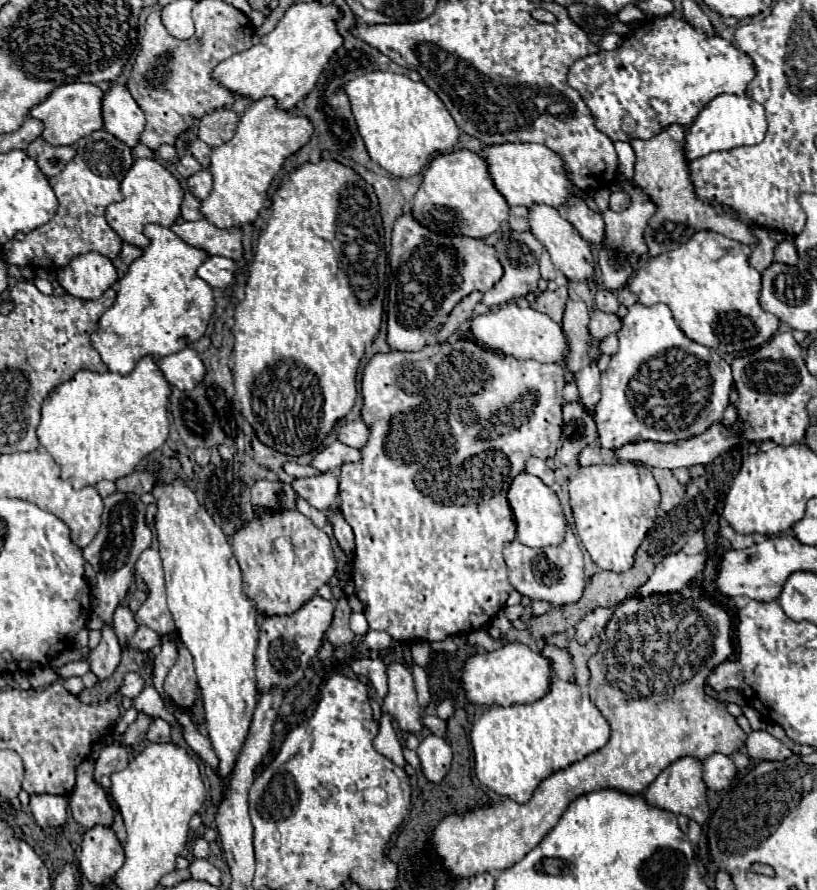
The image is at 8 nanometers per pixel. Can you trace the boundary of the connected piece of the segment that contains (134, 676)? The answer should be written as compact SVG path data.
M126 673L124 675L122 687L120 687L120 693L124 697L132 697L134 699L136 695L140 695L142 689L144 689L144 681L142 681L142 677L138 673Z

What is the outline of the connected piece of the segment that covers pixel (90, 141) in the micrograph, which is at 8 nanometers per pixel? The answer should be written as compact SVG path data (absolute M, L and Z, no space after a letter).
M104 129L82 137L76 143L76 151L76 157L56 177L50 179L50 185L60 201L56 217L52 217L46 225L30 231L24 241L12 239L2 247L12 265L28 265L32 269L64 267L76 255L90 251L96 251L112 261L118 257L122 239L106 223L104 213L110 203L122 201L120 181L134 163L132 151Z

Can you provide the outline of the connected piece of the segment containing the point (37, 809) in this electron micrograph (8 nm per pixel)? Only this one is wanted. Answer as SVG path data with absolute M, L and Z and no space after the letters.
M30 795L30 813L38 827L64 827L66 825L68 799L62 795Z

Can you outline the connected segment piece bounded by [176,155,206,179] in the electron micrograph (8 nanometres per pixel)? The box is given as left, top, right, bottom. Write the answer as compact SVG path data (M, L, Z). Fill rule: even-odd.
M184 155L184 157L178 161L176 169L178 169L178 173L180 173L184 179L188 179L190 175L194 175L194 173L206 169L206 167L202 167L202 165L192 157L192 155Z

